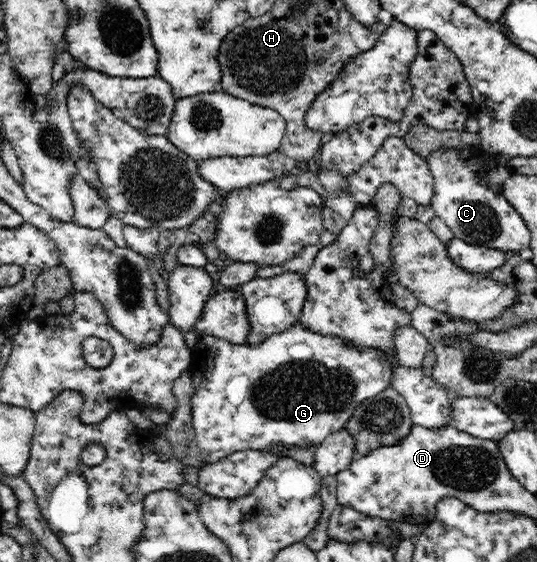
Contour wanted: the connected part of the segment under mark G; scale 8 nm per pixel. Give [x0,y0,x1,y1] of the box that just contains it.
[188,323,396,464]

